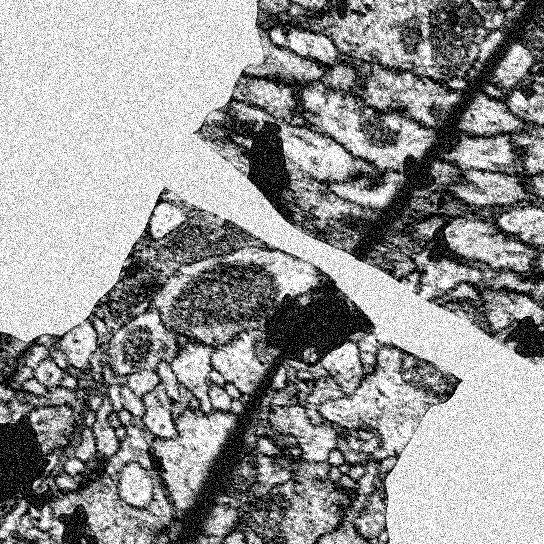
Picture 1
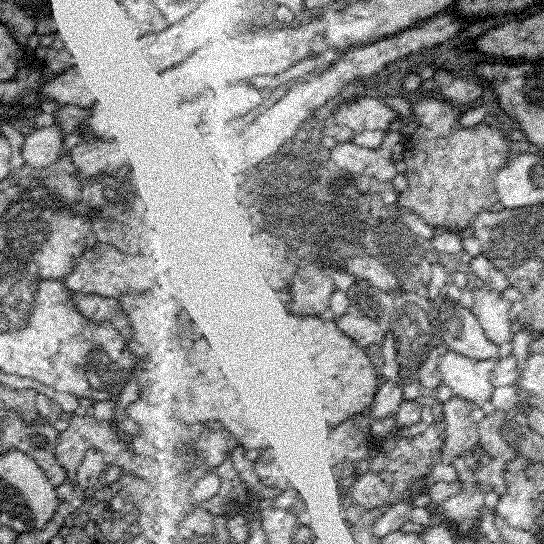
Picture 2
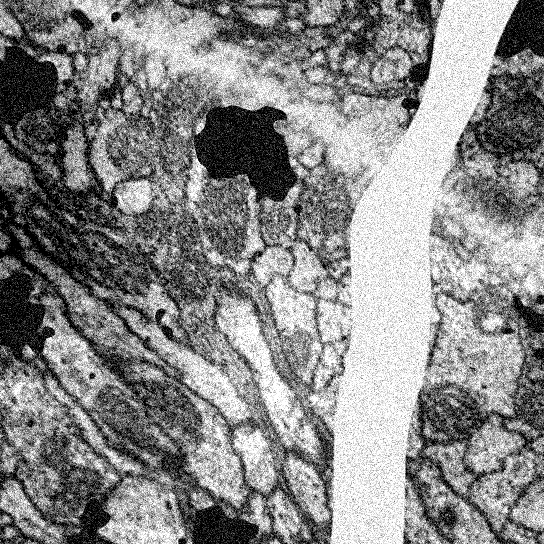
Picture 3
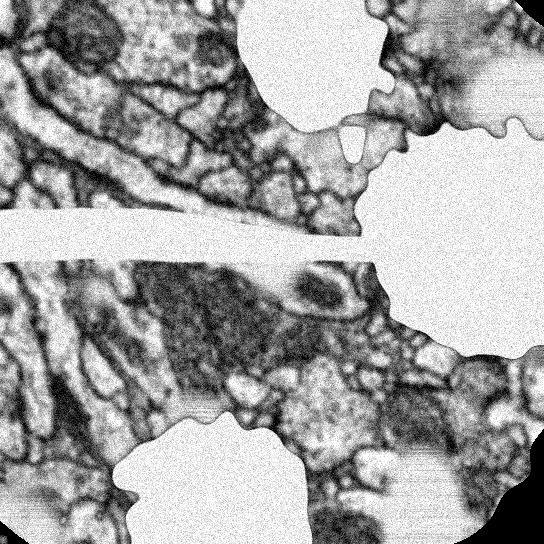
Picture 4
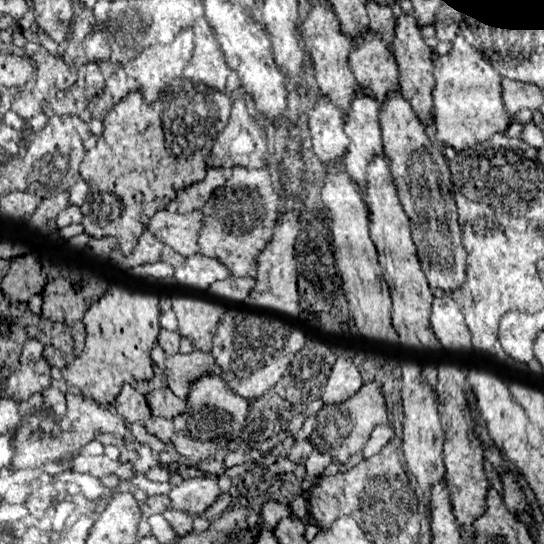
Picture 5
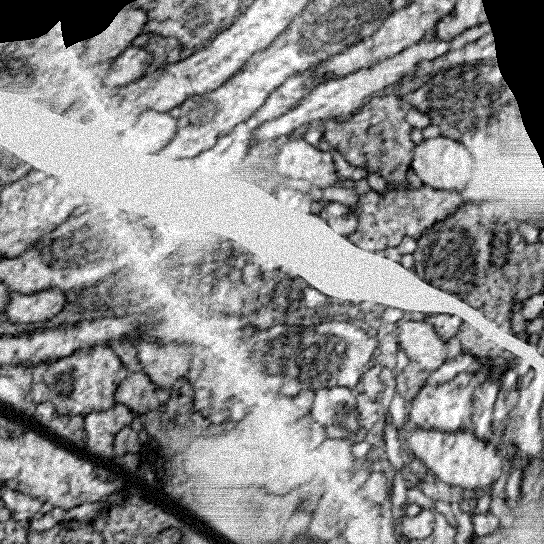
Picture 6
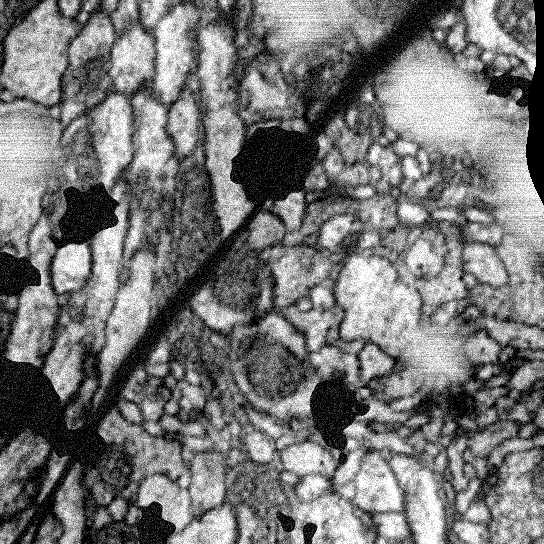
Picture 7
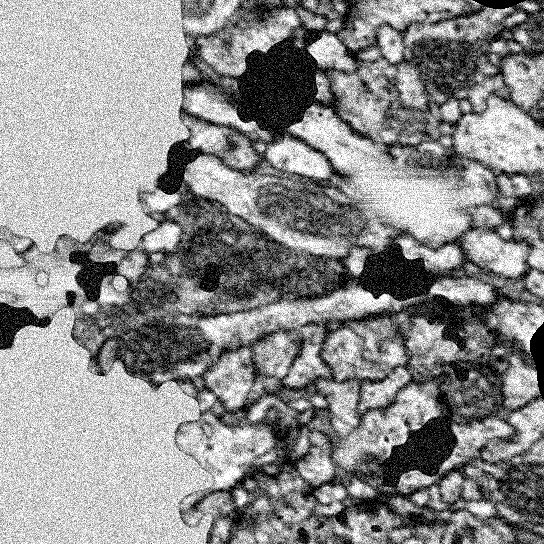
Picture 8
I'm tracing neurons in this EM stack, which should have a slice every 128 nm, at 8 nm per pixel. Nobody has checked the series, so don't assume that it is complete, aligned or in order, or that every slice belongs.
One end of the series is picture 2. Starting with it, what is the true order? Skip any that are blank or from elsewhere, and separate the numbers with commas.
2, 4, 8, 6, 7, 5, 1, 3

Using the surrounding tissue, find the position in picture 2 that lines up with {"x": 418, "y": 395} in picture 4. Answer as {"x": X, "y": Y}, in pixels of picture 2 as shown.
{"x": 497, "y": 267}

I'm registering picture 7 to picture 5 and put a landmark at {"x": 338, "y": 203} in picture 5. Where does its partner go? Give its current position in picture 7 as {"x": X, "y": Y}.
{"x": 175, "y": 165}

